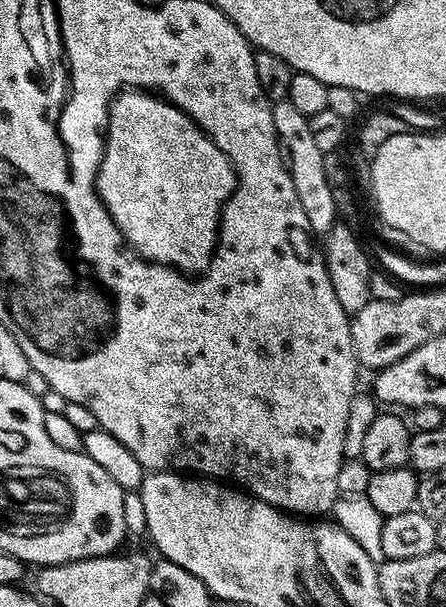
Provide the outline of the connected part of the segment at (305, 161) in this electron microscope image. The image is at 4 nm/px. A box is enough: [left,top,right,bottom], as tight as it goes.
[272,99,338,235]

